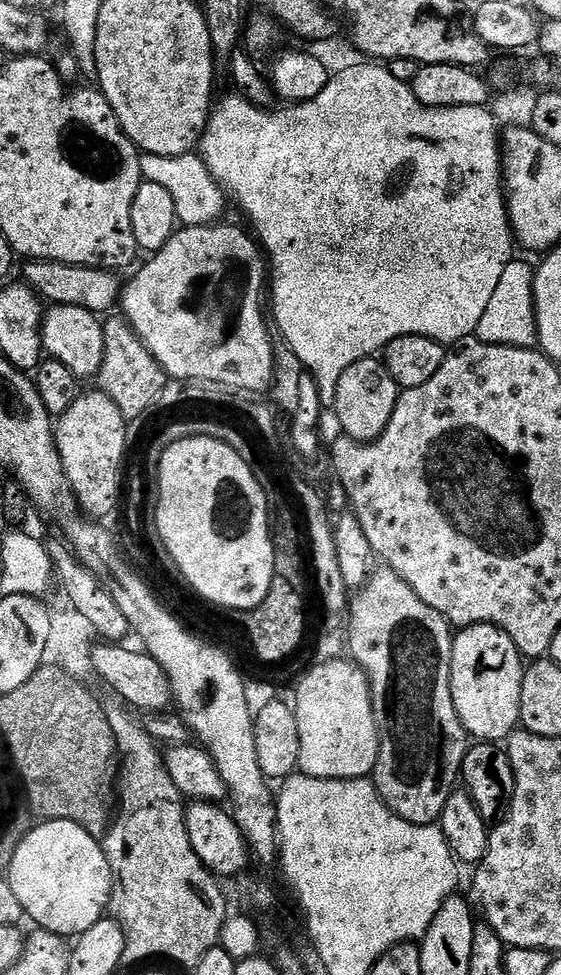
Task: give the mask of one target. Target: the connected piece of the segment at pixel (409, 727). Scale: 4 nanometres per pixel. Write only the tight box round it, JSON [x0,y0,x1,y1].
[346,567,470,824]

